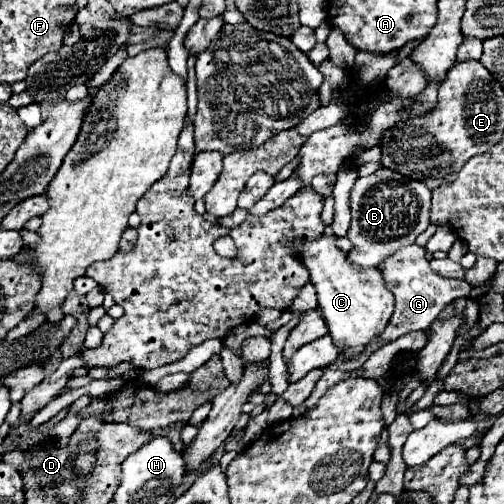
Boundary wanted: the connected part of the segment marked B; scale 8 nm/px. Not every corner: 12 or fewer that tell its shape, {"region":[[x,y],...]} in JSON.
{"region":[[386,167],[350,193],[348,263],[376,267],[430,223],[432,193]]}

